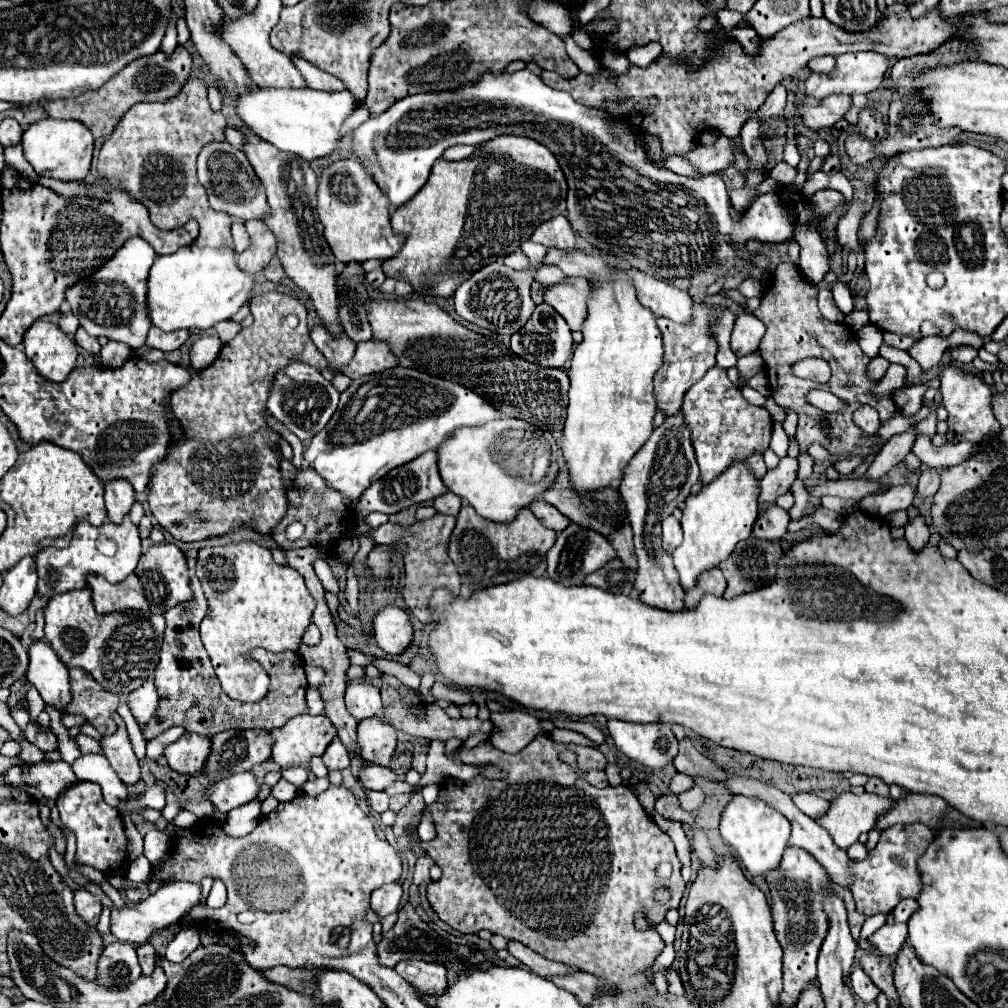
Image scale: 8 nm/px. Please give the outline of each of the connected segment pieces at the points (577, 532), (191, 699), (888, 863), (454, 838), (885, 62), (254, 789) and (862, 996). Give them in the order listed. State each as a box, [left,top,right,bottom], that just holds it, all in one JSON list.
[[547,524,615,586],[145,558,307,740],[851,824,935,916],[419,736,685,992],[805,52,889,100],[207,772,261,812],[851,968,879,1002]]

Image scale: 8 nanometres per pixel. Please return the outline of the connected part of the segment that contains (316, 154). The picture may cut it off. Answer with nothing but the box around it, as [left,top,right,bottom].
[237,88,355,160]

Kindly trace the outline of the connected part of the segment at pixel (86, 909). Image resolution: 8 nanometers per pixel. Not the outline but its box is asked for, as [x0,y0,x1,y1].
[75,890,101,928]

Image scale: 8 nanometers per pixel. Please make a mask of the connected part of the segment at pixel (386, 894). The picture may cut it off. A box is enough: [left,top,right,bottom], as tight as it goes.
[371,884,401,918]

